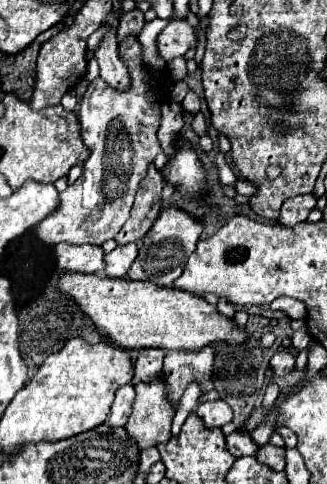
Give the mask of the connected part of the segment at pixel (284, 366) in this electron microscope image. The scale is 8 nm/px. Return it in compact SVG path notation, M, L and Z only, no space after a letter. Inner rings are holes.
M290 348L278 350L278 352L272 356L272 360L270 360L272 370L274 370L276 376L286 376L286 374L294 368L294 362L296 362L296 356L292 354Z

